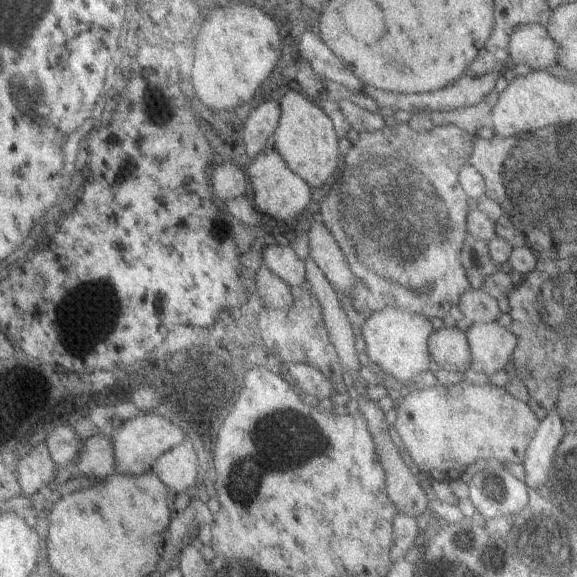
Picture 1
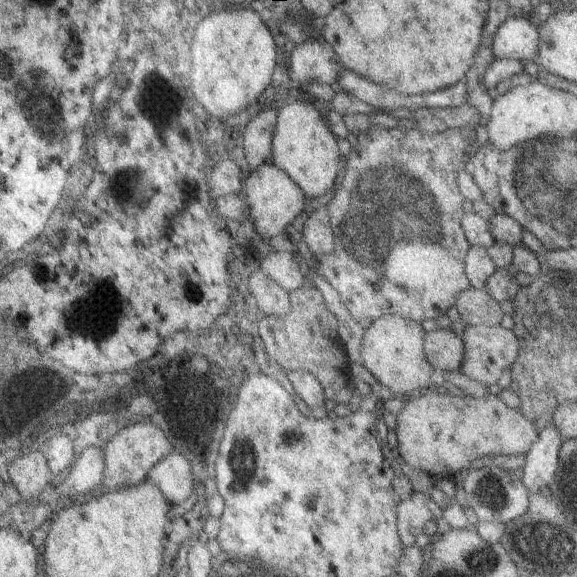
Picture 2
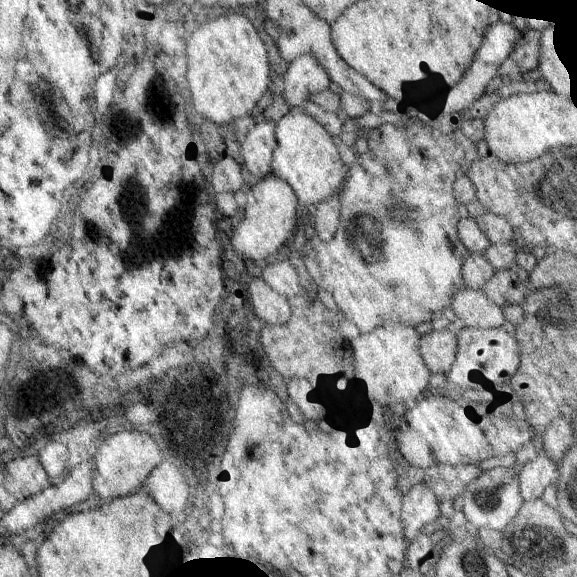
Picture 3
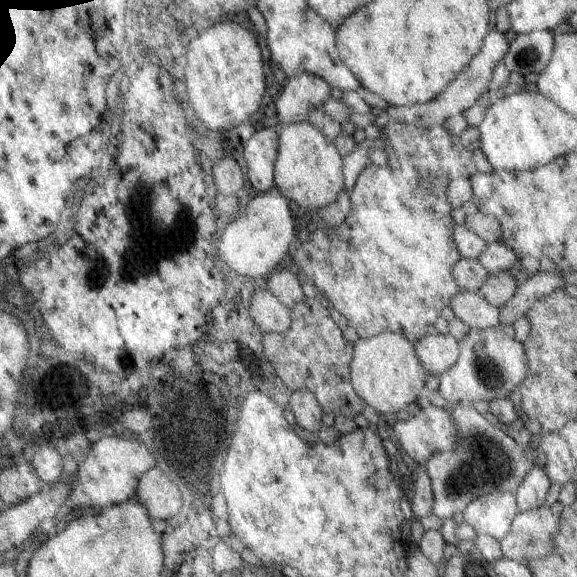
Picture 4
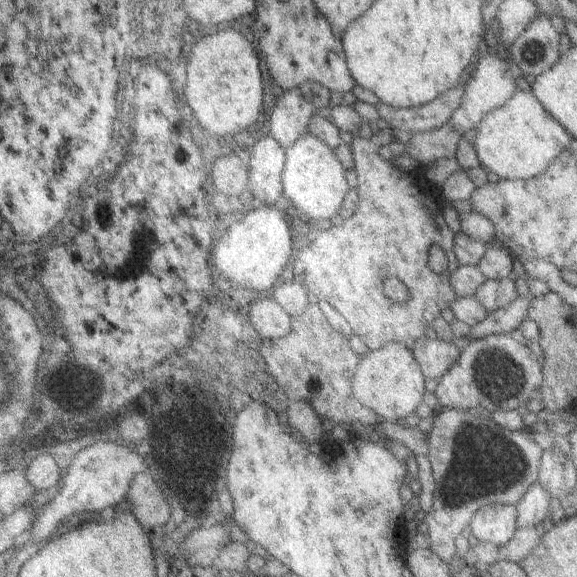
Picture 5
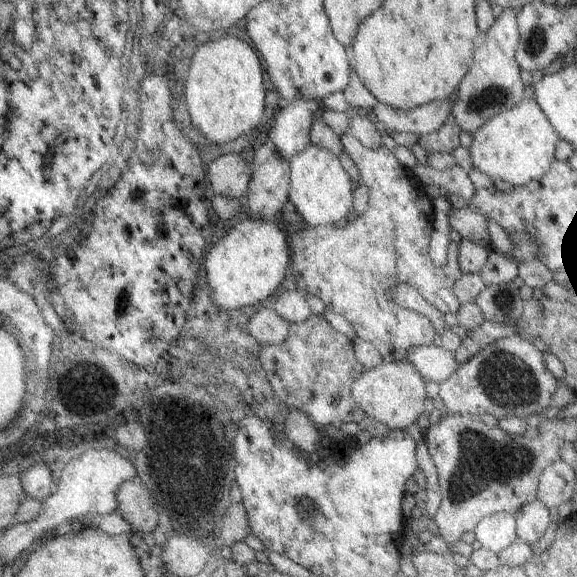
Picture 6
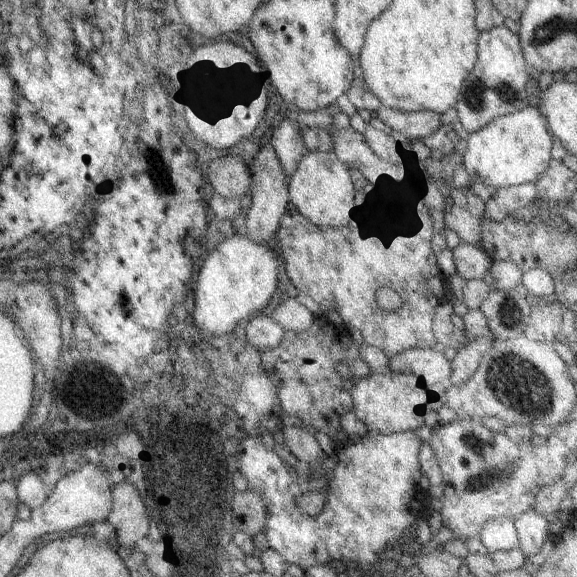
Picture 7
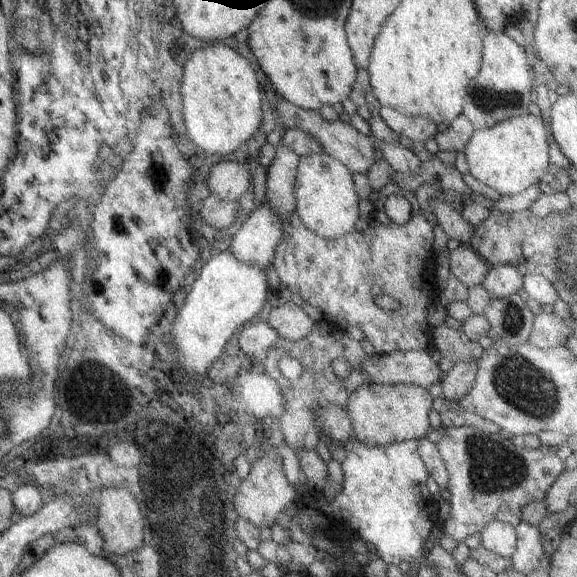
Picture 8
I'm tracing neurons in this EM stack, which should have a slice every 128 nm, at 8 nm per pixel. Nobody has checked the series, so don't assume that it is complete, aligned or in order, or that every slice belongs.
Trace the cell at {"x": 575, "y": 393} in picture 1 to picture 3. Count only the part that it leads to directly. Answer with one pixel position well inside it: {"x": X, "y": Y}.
{"x": 558, "y": 437}

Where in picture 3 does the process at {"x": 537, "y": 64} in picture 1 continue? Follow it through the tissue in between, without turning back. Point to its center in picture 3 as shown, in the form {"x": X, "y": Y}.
{"x": 499, "y": 42}

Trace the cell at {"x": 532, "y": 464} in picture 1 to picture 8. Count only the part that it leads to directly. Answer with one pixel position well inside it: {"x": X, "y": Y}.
{"x": 529, "y": 550}

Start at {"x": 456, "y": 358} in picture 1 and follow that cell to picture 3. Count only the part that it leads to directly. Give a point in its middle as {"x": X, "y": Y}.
{"x": 438, "y": 348}

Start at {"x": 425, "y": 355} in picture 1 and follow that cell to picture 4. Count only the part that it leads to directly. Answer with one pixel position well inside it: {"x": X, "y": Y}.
{"x": 384, "y": 372}

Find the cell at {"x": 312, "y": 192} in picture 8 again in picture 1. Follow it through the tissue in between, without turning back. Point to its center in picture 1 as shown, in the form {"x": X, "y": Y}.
{"x": 304, "y": 138}

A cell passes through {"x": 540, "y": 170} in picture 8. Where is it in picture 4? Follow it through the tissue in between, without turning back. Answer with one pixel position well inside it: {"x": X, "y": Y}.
{"x": 524, "y": 131}

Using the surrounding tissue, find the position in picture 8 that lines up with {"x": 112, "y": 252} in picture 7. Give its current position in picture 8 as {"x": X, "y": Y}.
{"x": 112, "y": 252}

